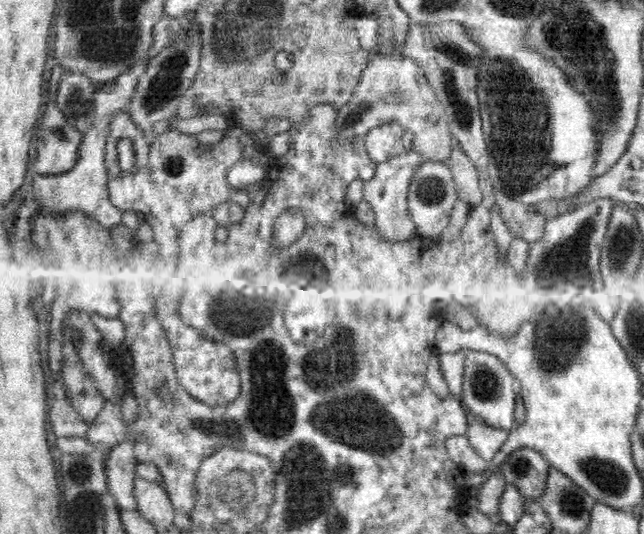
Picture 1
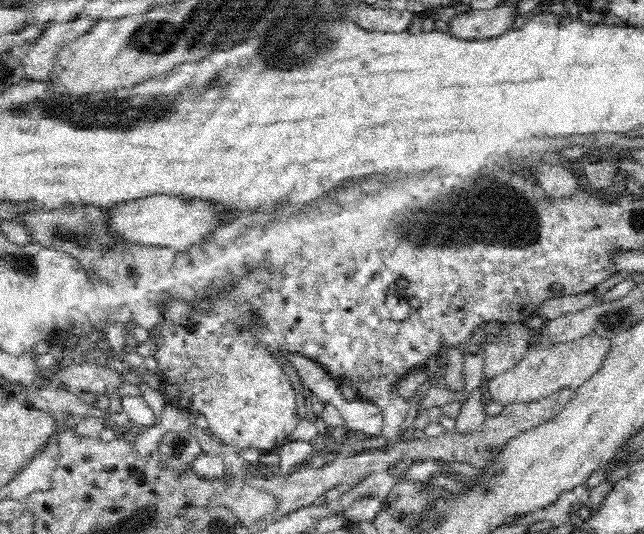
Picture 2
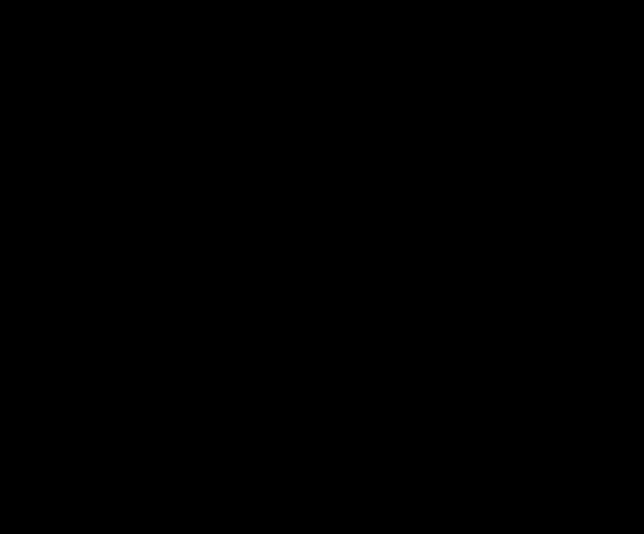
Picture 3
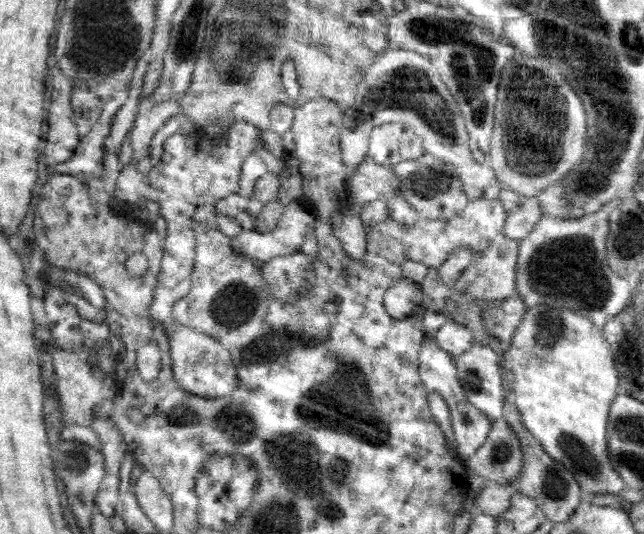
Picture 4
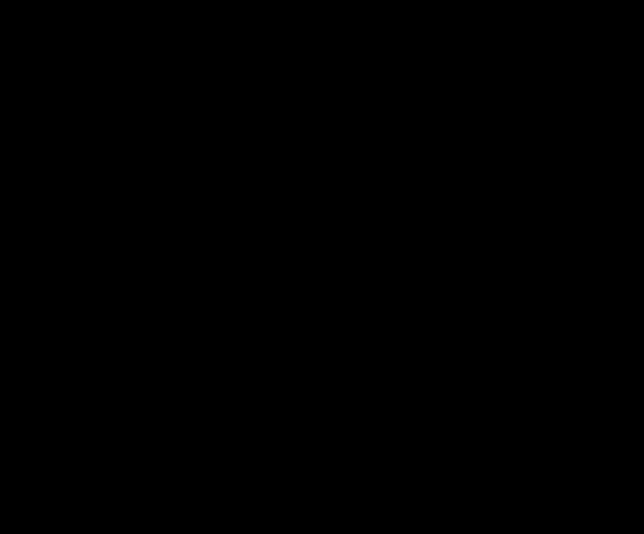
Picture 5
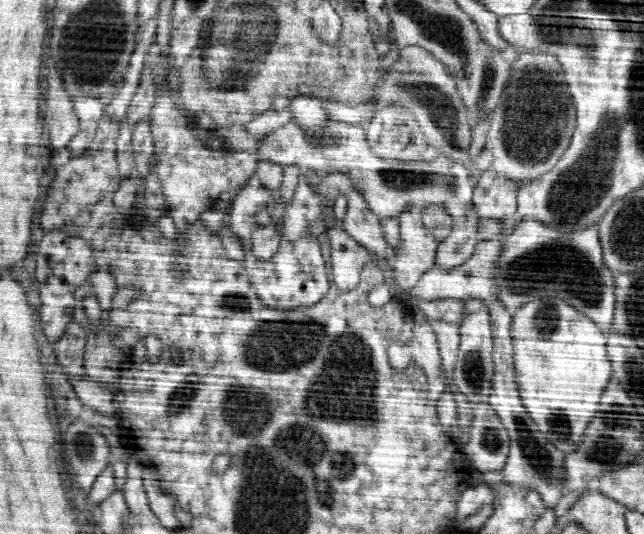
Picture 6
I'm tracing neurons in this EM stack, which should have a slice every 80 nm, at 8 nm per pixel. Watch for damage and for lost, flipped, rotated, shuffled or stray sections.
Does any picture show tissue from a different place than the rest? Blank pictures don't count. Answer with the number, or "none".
2

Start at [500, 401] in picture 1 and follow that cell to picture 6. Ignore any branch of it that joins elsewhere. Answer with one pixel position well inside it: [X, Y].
[473, 369]

